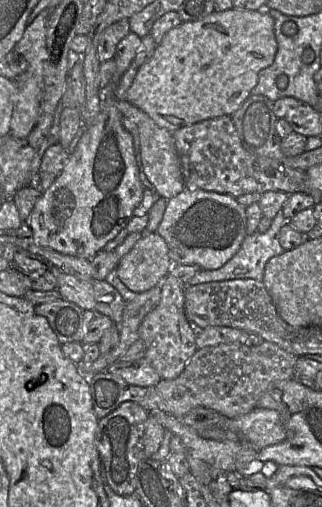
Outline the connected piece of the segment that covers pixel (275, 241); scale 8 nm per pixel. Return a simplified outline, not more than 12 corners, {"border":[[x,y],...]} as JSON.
{"border":[[280,210],[267,232],[247,235],[216,270],[186,286],[234,279],[263,281],[266,263],[284,252]]}

